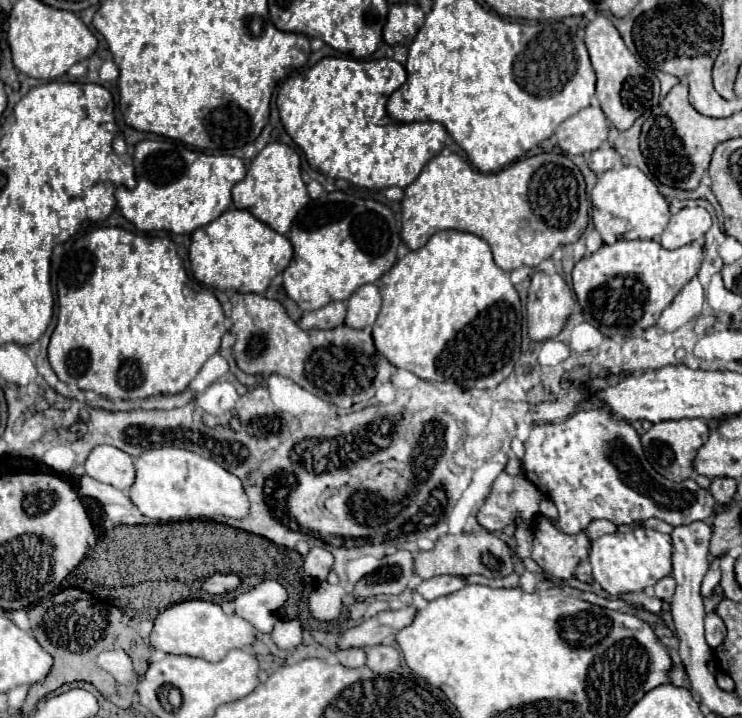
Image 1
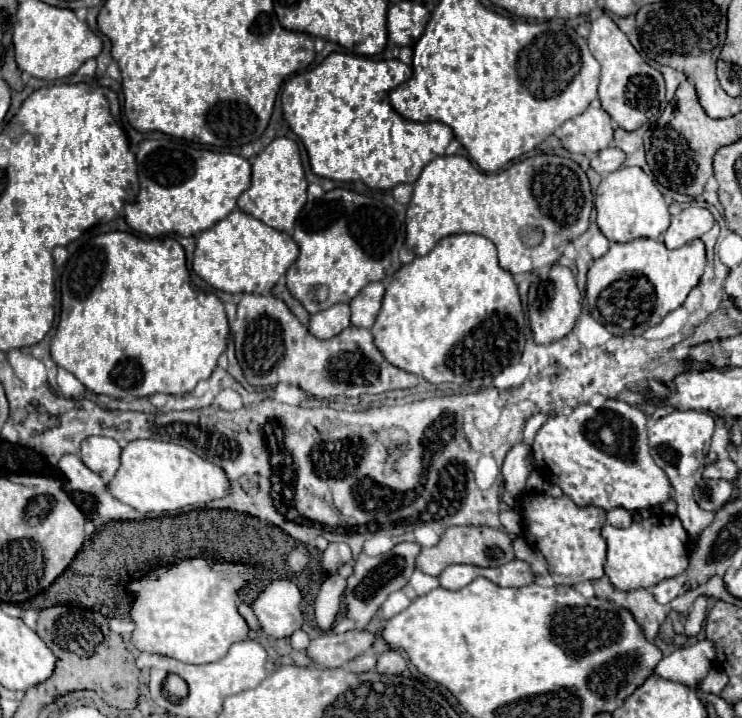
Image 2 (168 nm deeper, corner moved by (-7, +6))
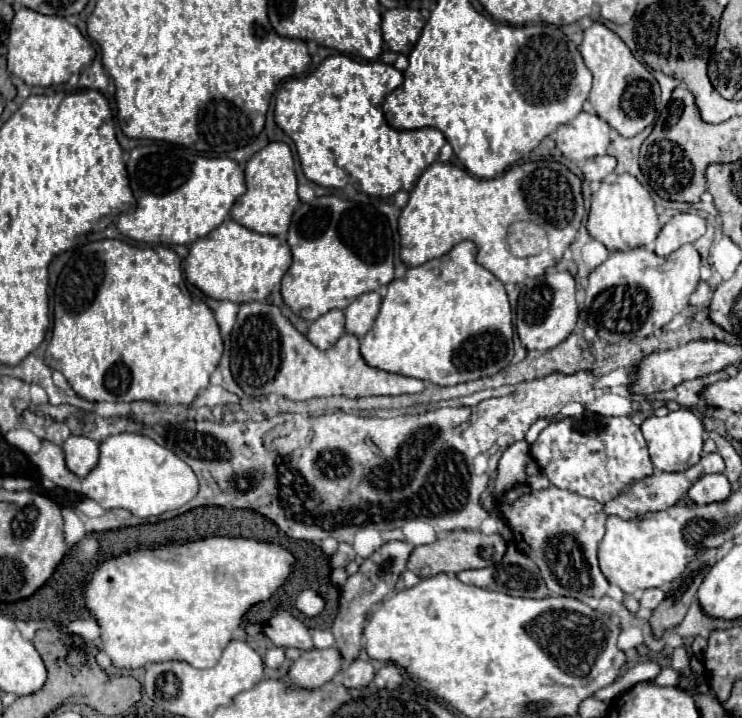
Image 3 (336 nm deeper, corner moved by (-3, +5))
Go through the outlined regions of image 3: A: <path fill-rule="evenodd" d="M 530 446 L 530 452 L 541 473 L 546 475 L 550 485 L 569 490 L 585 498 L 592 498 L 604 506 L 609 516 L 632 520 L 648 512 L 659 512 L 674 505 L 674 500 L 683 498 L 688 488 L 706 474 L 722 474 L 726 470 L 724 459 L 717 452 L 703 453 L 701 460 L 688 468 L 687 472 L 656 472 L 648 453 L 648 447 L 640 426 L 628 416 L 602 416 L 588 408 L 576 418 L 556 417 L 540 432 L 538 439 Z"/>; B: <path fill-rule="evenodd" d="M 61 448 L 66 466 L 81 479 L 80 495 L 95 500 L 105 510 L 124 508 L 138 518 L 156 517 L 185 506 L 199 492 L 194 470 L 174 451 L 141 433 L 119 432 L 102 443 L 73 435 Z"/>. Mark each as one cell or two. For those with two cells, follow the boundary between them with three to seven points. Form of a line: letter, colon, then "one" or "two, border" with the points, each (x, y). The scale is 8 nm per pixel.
A: two, border (655, 473), (634, 481), (621, 493), (603, 505)
B: two, border (101, 443), (99, 445), (97, 464), (81, 479)

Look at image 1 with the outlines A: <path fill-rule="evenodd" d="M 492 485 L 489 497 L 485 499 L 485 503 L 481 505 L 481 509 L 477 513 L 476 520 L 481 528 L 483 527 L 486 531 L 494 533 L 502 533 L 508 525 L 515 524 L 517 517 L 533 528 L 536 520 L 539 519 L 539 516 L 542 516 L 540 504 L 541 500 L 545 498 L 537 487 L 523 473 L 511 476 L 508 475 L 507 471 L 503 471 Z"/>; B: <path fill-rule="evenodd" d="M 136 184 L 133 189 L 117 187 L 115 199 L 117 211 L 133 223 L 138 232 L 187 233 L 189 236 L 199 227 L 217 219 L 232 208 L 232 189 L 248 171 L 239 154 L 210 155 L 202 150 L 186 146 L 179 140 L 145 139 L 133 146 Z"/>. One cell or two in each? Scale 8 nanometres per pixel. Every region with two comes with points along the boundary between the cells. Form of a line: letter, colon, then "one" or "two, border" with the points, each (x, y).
A: one
B: one

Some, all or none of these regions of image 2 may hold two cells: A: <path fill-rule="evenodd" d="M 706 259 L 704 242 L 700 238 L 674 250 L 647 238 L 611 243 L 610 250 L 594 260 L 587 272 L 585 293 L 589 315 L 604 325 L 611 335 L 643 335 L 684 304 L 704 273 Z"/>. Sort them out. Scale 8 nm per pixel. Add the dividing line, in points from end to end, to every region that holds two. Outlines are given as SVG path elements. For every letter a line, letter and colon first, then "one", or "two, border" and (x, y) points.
A: one

